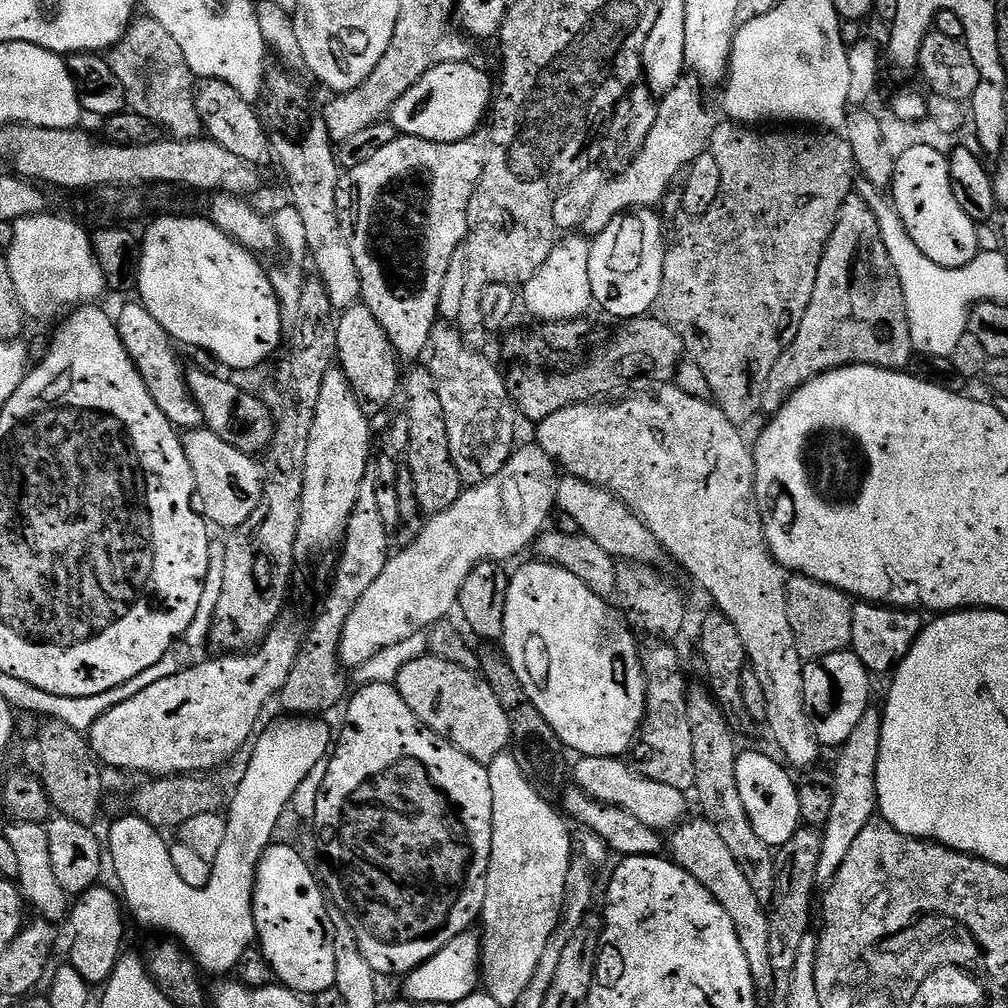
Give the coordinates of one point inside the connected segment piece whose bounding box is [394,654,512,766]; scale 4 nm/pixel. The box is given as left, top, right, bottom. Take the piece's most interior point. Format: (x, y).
(456, 704)

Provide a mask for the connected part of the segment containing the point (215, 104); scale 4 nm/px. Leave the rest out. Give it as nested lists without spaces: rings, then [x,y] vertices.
[[[201,79],[196,89],[196,105],[203,124],[203,131],[232,154],[238,154],[246,163],[261,166],[273,159],[272,142],[269,133],[260,124],[259,111],[254,104],[242,98],[234,87],[218,80]]]

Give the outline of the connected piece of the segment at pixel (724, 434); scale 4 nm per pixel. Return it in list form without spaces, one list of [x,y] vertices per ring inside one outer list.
[[[674,382],[656,384],[649,388],[652,388],[649,392],[636,392],[633,396],[618,401],[617,404],[589,402],[558,410],[558,414],[550,414],[550,418],[539,421],[537,428],[540,429],[534,436],[535,443],[539,444],[540,449],[551,460],[556,461],[567,475],[577,476],[594,486],[605,487],[609,492],[613,492],[631,512],[636,513],[636,517],[652,531],[654,538],[658,538],[665,553],[669,557],[673,556],[692,575],[693,582],[702,591],[712,595],[712,600],[716,603],[713,605],[737,627],[739,637],[742,638],[742,645],[745,647],[747,663],[754,670],[754,674],[758,674],[758,679],[762,682],[762,691],[766,694],[766,718],[768,719],[766,731],[776,739],[776,744],[780,747],[781,752],[779,755],[791,767],[797,770],[807,770],[819,761],[816,759],[819,758],[820,752],[822,753],[822,745],[816,739],[816,731],[812,728],[812,719],[808,717],[808,712],[804,709],[804,665],[806,662],[800,657],[794,646],[794,630],[790,630],[790,618],[786,614],[786,590],[784,589],[786,572],[777,564],[772,557],[771,550],[768,549],[760,510],[756,507],[756,457],[753,449],[750,447],[749,441],[748,444],[744,441],[744,436],[740,433],[743,431],[737,425],[731,424],[726,418],[726,414],[722,414],[722,410],[716,407],[711,399],[694,398],[690,394],[686,394],[686,390],[682,390]]]

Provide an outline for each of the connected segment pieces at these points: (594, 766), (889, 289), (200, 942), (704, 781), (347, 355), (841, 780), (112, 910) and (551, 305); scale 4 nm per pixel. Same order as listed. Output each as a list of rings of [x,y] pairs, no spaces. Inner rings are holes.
[[[580,756],[574,764],[574,784],[592,800],[626,810],[657,830],[671,830],[689,815],[688,800],[681,789],[666,786],[666,782],[647,780],[637,774],[623,759],[615,756]]]
[[[858,194],[850,195],[846,202],[842,202],[842,210],[838,210],[830,242],[822,254],[822,262],[818,266],[818,282],[814,282],[810,306],[806,306],[806,314],[802,314],[794,342],[790,342],[778,362],[774,362],[774,370],[770,370],[770,382],[766,382],[760,407],[765,413],[774,414],[803,384],[835,368],[865,364],[904,370],[909,367],[912,356],[914,357],[914,349],[902,282],[898,278],[896,267],[890,262],[890,254],[886,254],[886,242],[882,242],[878,218],[874,218],[874,210],[870,210],[862,197]]]
[[[295,714],[281,717],[273,724],[265,723],[264,733],[262,728],[251,745],[248,769],[226,808],[226,842],[222,842],[218,858],[211,861],[212,873],[206,886],[195,888],[179,876],[174,862],[170,862],[170,844],[164,841],[165,833],[135,814],[114,821],[108,840],[106,836],[106,852],[112,855],[112,868],[120,879],[119,891],[131,919],[133,916],[142,927],[153,928],[160,932],[156,934],[179,942],[204,974],[231,973],[238,966],[238,958],[257,943],[252,909],[256,868],[262,854],[274,842],[272,835],[284,808],[286,812],[291,805],[294,790],[298,790],[302,778],[318,762],[326,759],[334,744],[334,728],[332,732],[324,721],[327,719]]]
[[[693,687],[688,694],[688,717],[690,718],[690,734],[694,738],[694,795],[700,803],[703,819],[708,820],[718,830],[722,842],[734,854],[734,862],[742,866],[742,874],[750,882],[758,902],[768,906],[772,903],[774,882],[776,881],[776,858],[774,850],[754,831],[750,822],[750,814],[746,814],[746,805],[742,802],[742,794],[738,794],[738,778],[736,777],[737,737],[727,724],[724,713],[711,693],[703,687]]]
[[[363,302],[343,309],[339,313],[336,321],[336,359],[340,371],[346,374],[350,386],[354,390],[354,398],[358,398],[358,406],[362,406],[362,410],[370,418],[376,418],[379,412],[386,411],[395,396],[397,399],[402,388],[402,371],[400,372],[402,361],[396,355],[390,338],[386,338],[386,330],[382,330],[382,326],[378,326],[378,318],[374,318],[374,314],[370,314],[370,310]]]
[[[869,706],[866,714],[862,714],[858,726],[850,733],[850,738],[840,745],[835,753],[836,765],[831,765],[832,789],[834,790],[834,810],[830,810],[830,818],[822,829],[822,850],[818,854],[818,874],[816,883],[820,886],[827,884],[838,874],[842,862],[846,862],[846,854],[850,854],[850,846],[862,830],[878,812],[878,754],[882,746],[882,722],[884,721],[881,709]]]
[[[103,886],[88,888],[80,893],[70,908],[70,921],[72,920],[70,963],[74,970],[78,970],[78,974],[82,974],[82,978],[86,978],[90,986],[107,984],[108,979],[112,977],[112,971],[115,970],[116,964],[125,951],[124,916],[126,920],[126,912],[122,907],[121,897],[115,891],[113,892]]]
[[[580,234],[565,236],[568,237],[557,243],[550,258],[542,262],[542,270],[522,286],[523,307],[525,304],[529,314],[537,316],[540,322],[553,324],[559,320],[579,320],[587,317],[588,307],[594,304],[590,286],[591,243]]]

